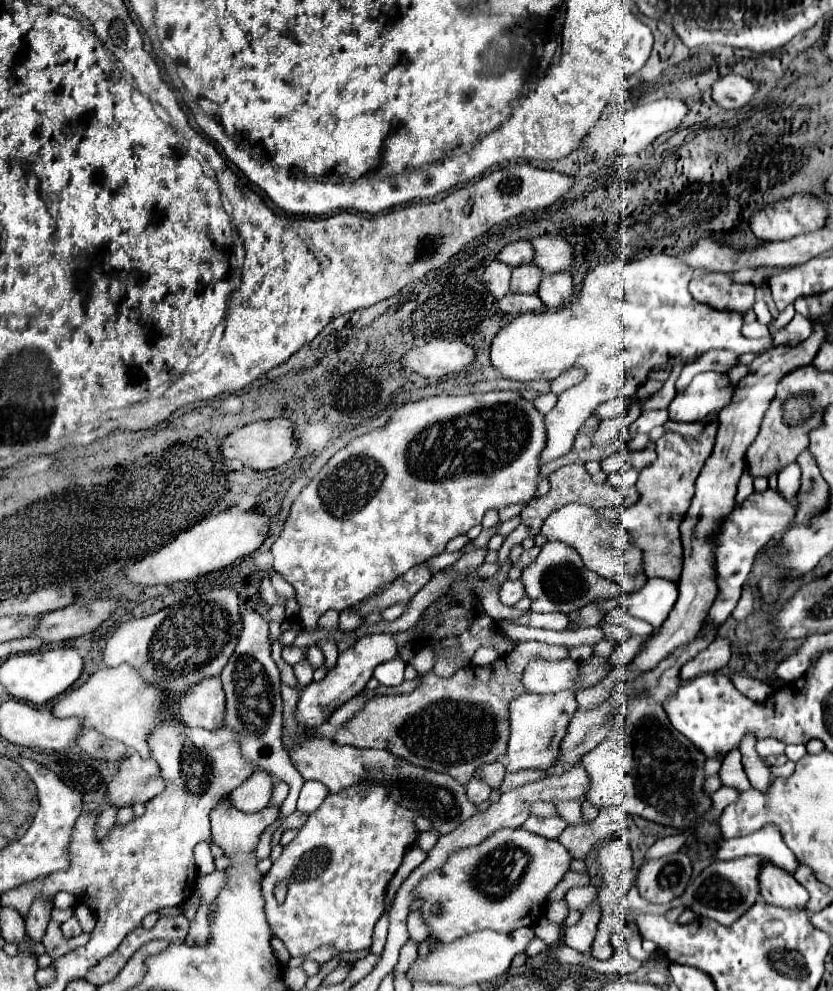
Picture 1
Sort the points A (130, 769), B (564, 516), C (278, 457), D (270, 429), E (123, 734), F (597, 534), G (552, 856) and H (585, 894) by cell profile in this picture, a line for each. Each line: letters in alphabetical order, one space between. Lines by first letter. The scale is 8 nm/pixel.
A
B F
C D
E
G
H

